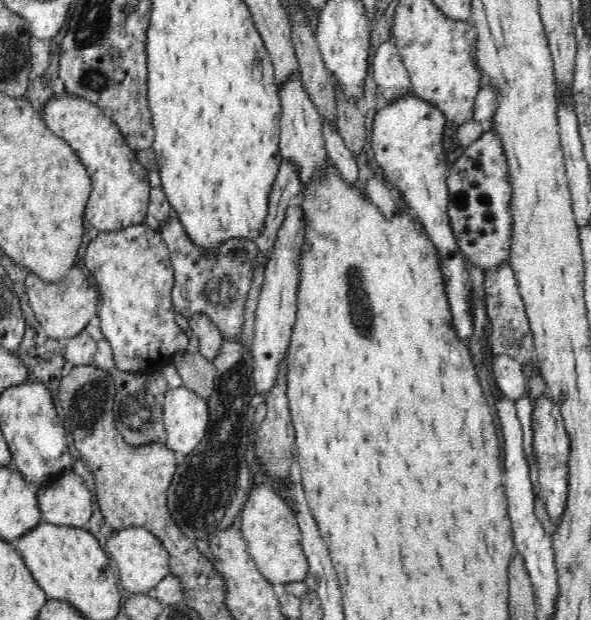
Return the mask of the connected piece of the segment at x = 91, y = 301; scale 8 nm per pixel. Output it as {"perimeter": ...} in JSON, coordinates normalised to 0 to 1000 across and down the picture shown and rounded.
{"perimeter":[[[132,429],[120,432],[103,452],[91,456],[74,453],[59,440],[49,439],[42,458],[47,490],[61,518],[76,532],[83,548],[90,545],[93,553],[100,555],[142,535],[151,516],[164,508],[168,476]]]}

